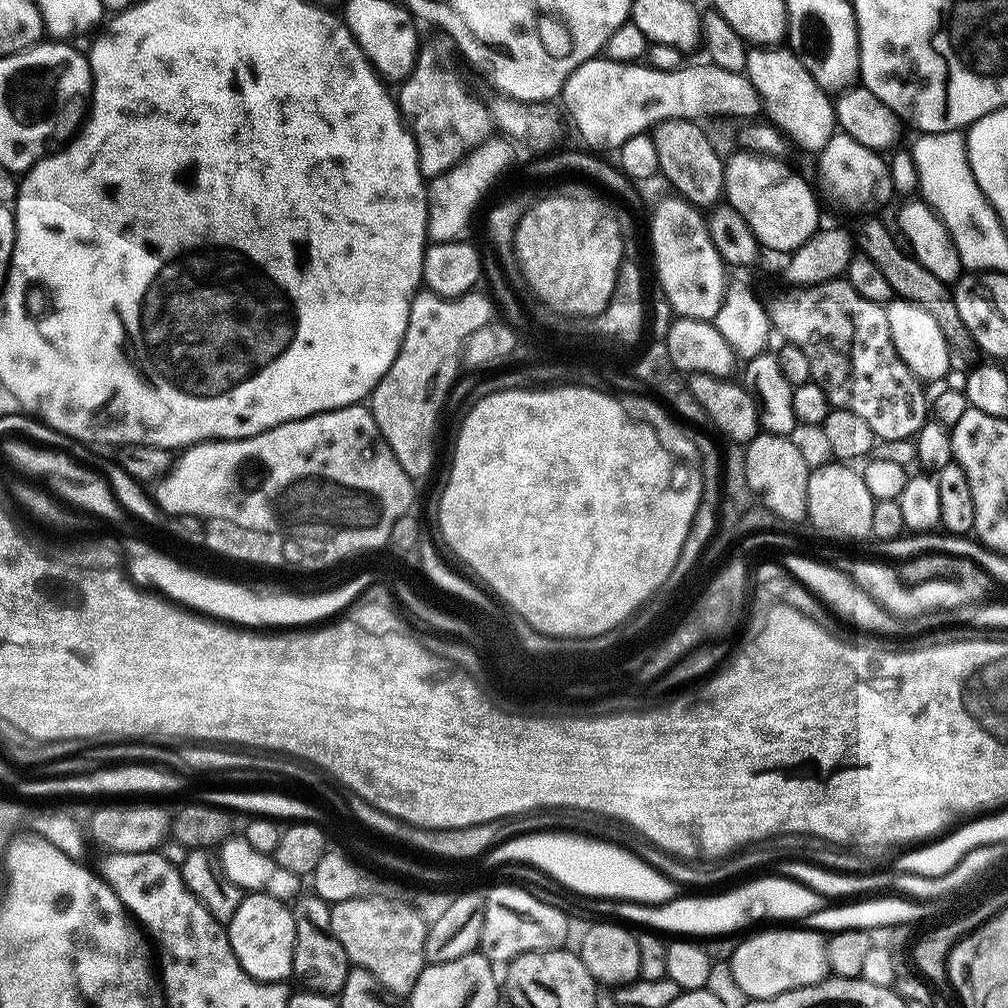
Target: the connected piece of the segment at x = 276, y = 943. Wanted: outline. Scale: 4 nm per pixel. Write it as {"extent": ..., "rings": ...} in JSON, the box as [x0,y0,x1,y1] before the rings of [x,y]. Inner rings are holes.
{"extent":[226,892,296,982],"rings":[[[264,892],[245,895],[238,914],[226,925],[228,941],[232,944],[238,962],[256,980],[261,982],[284,982],[293,975],[292,959],[296,949],[296,922],[289,905],[275,900]]]}

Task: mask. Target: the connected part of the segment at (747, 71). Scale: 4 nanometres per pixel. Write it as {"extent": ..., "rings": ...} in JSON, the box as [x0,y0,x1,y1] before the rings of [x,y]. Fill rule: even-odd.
{"extent":[742,46,836,150],"rings":[[[752,46],[747,49],[742,72],[757,90],[763,104],[763,115],[791,143],[821,150],[836,135],[836,110],[829,93],[822,91],[808,73],[803,59],[788,46]]]}

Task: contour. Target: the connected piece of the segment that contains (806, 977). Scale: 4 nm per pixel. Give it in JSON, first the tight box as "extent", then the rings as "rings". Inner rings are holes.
{"extent":[732,926,828,1000],"rings":[[[780,926],[777,932],[748,936],[733,950],[732,980],[745,992],[745,997],[765,1000],[825,979],[828,967],[821,933],[794,927],[798,926]]]}

